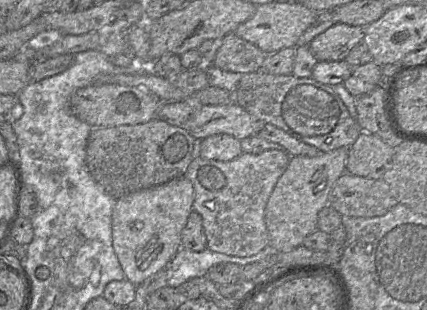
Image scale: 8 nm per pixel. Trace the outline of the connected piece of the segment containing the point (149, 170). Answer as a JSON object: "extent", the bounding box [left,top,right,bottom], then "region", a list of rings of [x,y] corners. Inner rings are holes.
{"extent":[86,118,194,199],"region":[[[158,118],[136,125],[93,128],[86,147],[86,166],[104,193],[120,199],[185,176],[193,160],[194,142],[188,130]]]}

